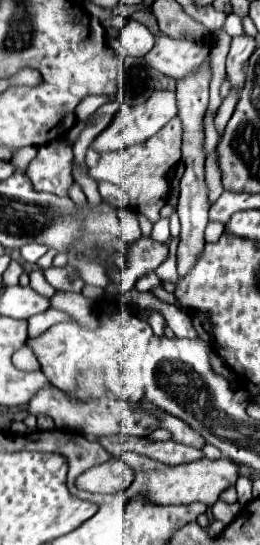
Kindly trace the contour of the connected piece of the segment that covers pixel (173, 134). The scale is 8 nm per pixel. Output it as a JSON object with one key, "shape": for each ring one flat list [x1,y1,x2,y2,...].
{"shape":[[178,117,170,119,154,137,150,137,142,145,128,147,124,151,102,153,96,167,88,173,96,181,112,181,118,185,130,199,130,207,142,213,150,223,160,219,160,209,166,205,168,199,168,173,180,161,180,145,182,145,182,123]]}

